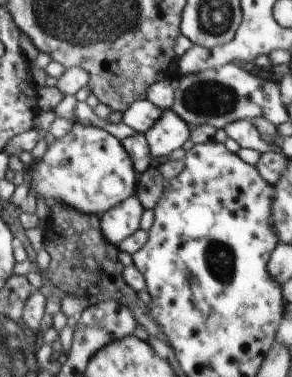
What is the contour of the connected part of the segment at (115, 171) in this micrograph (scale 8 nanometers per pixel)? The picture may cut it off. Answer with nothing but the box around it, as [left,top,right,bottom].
[18,95,138,216]

